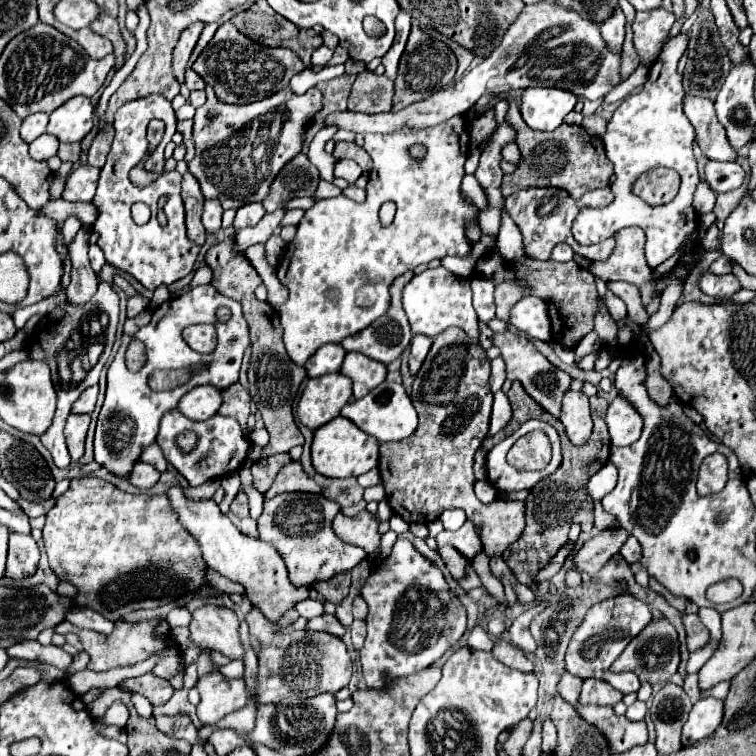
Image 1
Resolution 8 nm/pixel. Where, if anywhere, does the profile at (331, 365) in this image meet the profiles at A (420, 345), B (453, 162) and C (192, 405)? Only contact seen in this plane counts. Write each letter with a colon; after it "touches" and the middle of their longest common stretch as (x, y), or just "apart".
A: apart
B: touches (319, 347)
C: apart

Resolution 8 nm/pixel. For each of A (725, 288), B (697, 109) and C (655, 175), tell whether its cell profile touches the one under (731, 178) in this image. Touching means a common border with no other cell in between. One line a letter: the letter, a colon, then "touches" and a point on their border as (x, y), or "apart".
A: apart
B: touches (720, 160)
C: apart

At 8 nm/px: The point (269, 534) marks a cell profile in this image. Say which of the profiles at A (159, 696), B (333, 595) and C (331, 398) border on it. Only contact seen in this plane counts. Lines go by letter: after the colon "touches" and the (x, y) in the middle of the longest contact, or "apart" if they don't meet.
A: apart
B: touches (330, 578)
C: apart

